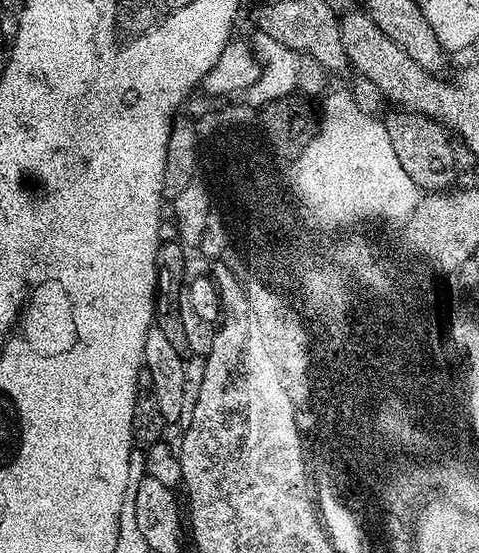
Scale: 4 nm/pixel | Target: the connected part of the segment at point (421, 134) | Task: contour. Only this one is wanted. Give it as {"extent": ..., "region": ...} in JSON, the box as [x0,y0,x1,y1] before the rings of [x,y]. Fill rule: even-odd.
{"extent":[382,111,456,191],"region":[[[391,111],[388,117],[382,118],[385,131],[389,131],[389,143],[393,143],[393,151],[397,151],[397,160],[401,167],[417,183],[417,187],[426,191],[447,191],[456,184],[455,181],[455,149],[451,146],[453,137],[439,122],[421,115],[406,111]]]}

